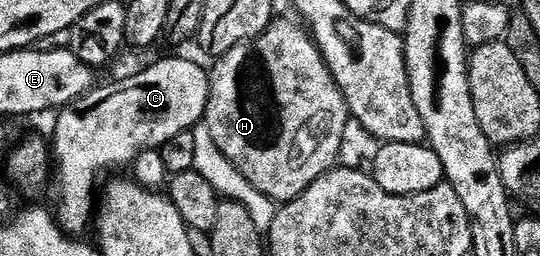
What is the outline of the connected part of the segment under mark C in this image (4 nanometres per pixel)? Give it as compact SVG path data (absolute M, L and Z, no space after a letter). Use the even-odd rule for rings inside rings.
M163 59L160 63L155 63L152 67L147 67L144 71L139 71L136 75L131 75L128 79L123 79L120 83L111 83L108 87L102 85L96 86L94 89L76 99L74 103L67 104L54 116L55 119L55 143L53 142L53 183L59 186L59 215L57 211L57 223L59 227L71 237L82 236L81 233L87 226L92 226L93 216L97 211L97 195L91 190L95 187L95 178L102 171L107 171L110 167L125 168L132 162L133 152L138 153L143 150L153 150L162 148L169 140L176 137L179 133L190 131L193 127L203 122L203 114L207 108L207 98L209 97L209 75L206 70L202 71L197 64L191 59Z

